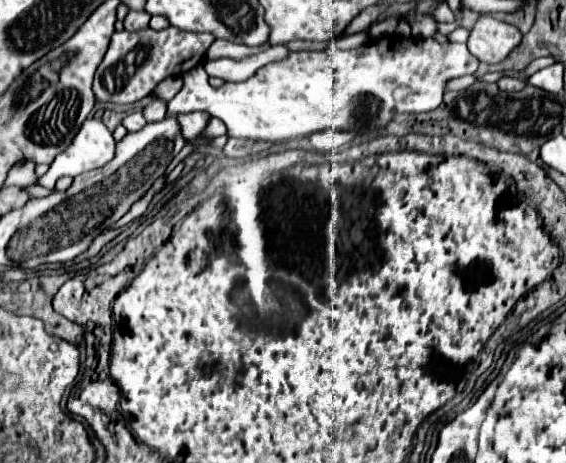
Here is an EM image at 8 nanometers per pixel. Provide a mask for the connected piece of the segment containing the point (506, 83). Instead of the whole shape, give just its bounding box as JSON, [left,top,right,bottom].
[496,77,526,91]

